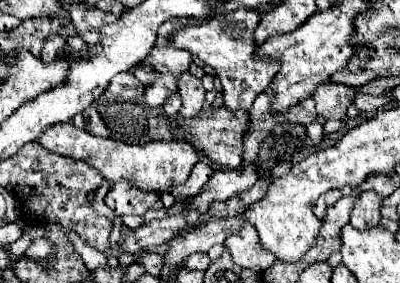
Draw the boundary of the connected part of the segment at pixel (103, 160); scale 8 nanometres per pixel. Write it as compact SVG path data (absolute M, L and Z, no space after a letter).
M59 123L55 127L49 127L49 131L41 133L41 139L37 139L37 143L57 155L69 155L71 159L89 163L111 183L127 179L129 183L133 183L133 187L147 191L169 191L171 185L185 183L191 169L199 161L193 147L185 141L151 141L145 145L127 145L113 139L95 137L83 129L77 129L73 123Z

